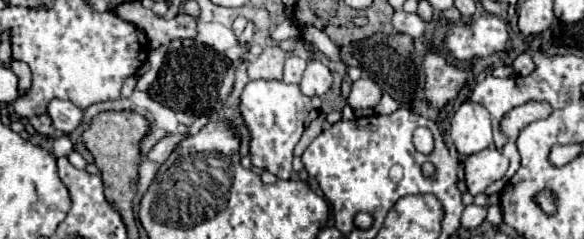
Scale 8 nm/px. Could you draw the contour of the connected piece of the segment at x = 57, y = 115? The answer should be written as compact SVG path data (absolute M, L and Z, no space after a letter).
M51 100L49 106L47 106L47 114L51 116L53 120L53 126L63 132L63 134L69 134L73 132L81 120L83 120L83 110L77 108L73 102L67 102L67 100Z

